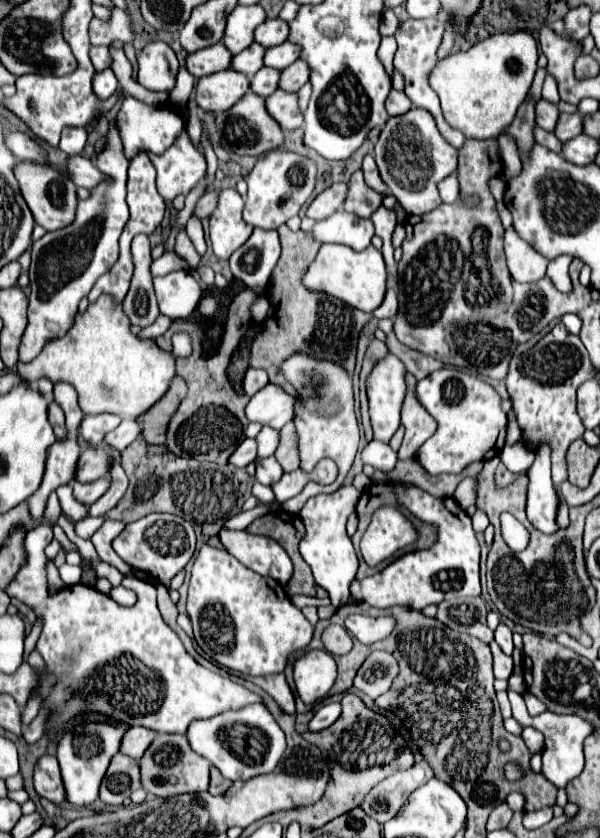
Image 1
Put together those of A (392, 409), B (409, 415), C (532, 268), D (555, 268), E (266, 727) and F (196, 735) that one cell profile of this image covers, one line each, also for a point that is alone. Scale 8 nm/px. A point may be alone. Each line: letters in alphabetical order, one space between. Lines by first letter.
A
B
C
D
E F

